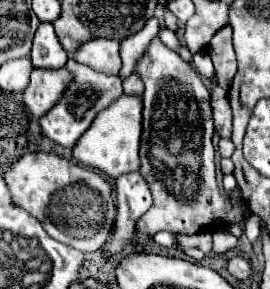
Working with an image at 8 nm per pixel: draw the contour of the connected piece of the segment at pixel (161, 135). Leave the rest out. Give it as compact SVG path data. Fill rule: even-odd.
M156 37L138 59L134 73L144 81L140 173L154 195L154 207L140 217L136 233L148 237L158 231L194 235L200 233L202 227L212 227L214 219L220 219L226 227L234 221L234 215L236 223L246 223L250 215L248 205L234 193L222 193L216 181L210 91L200 75Z

